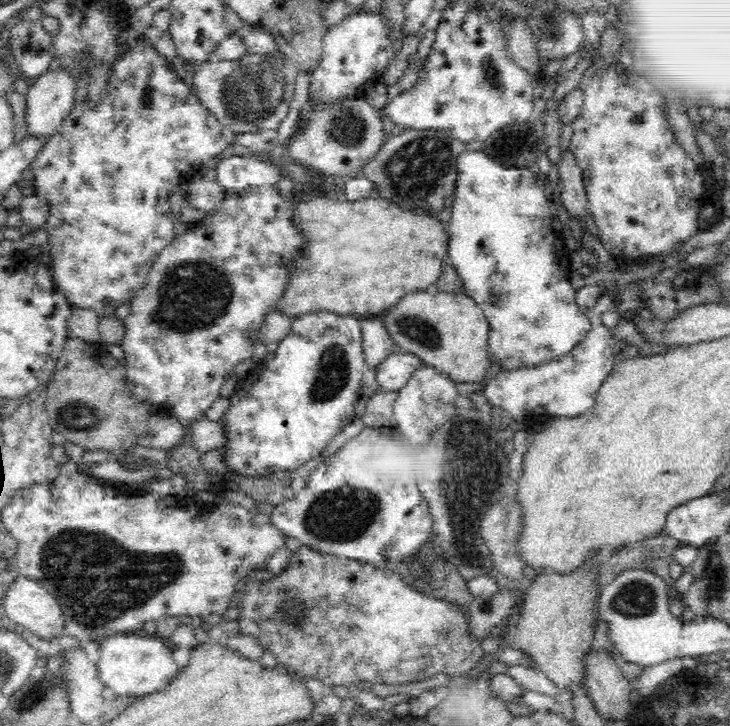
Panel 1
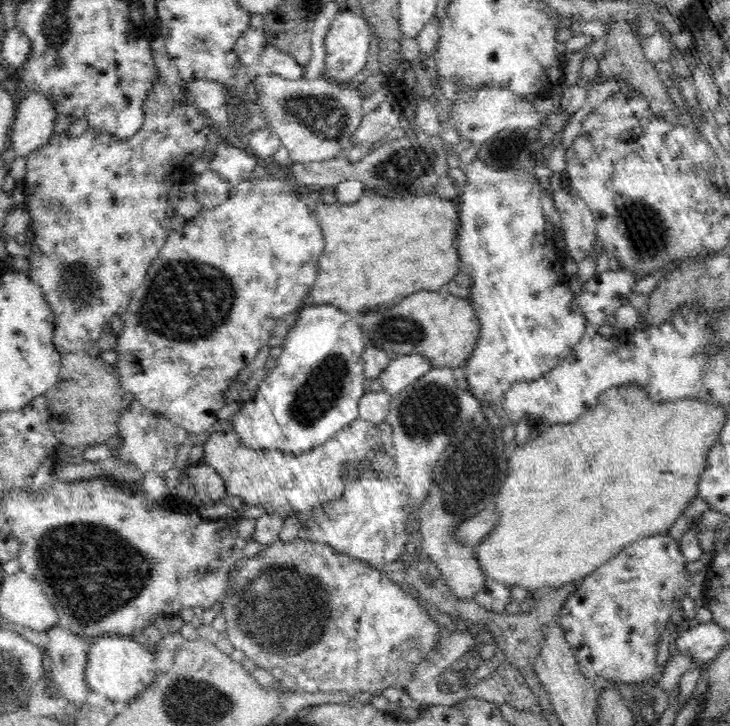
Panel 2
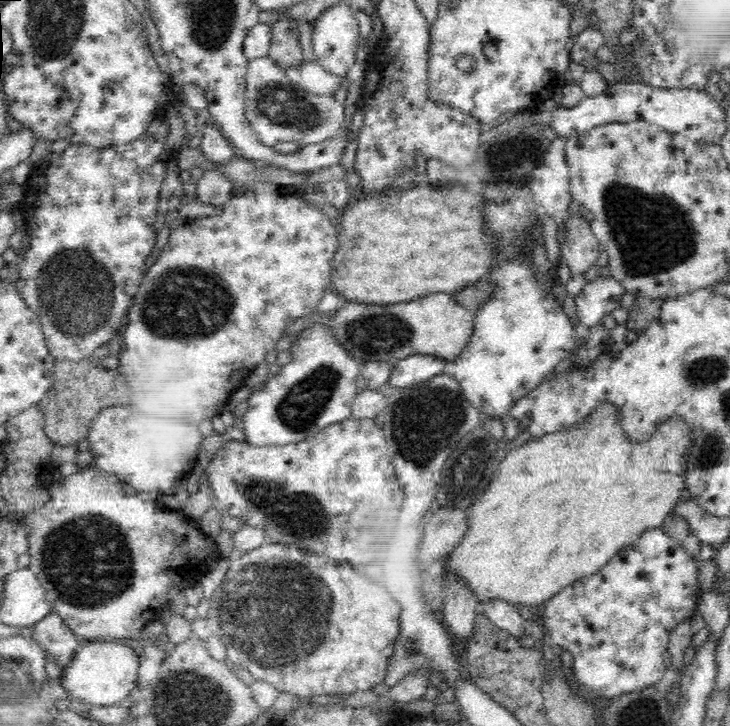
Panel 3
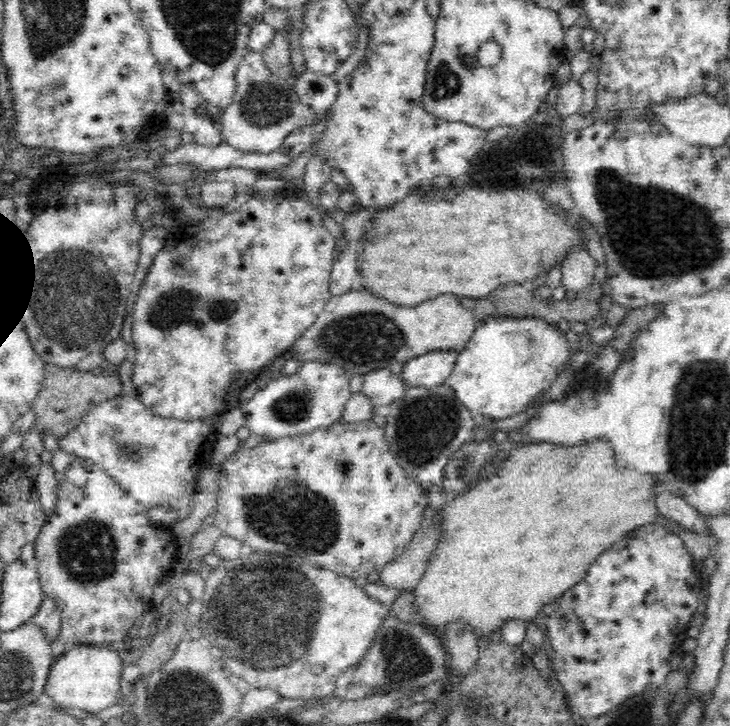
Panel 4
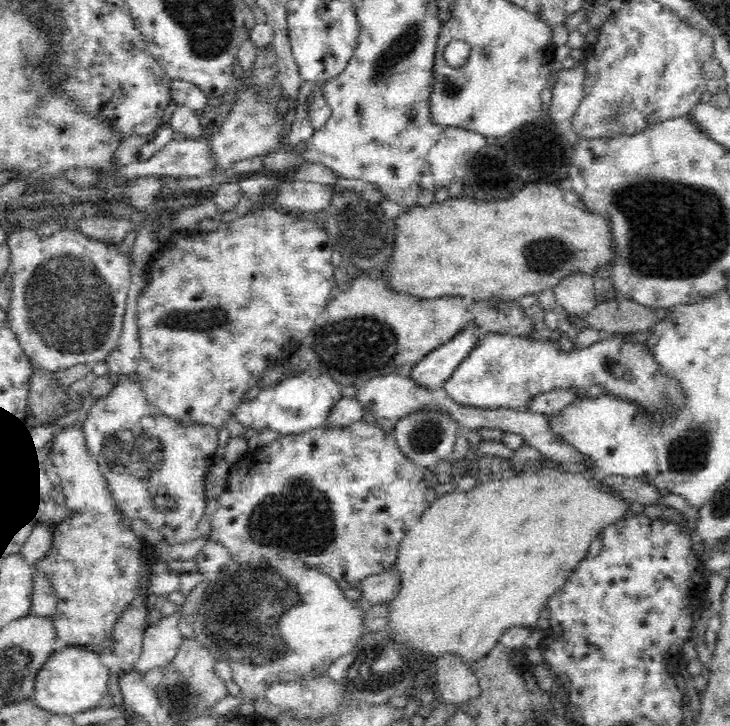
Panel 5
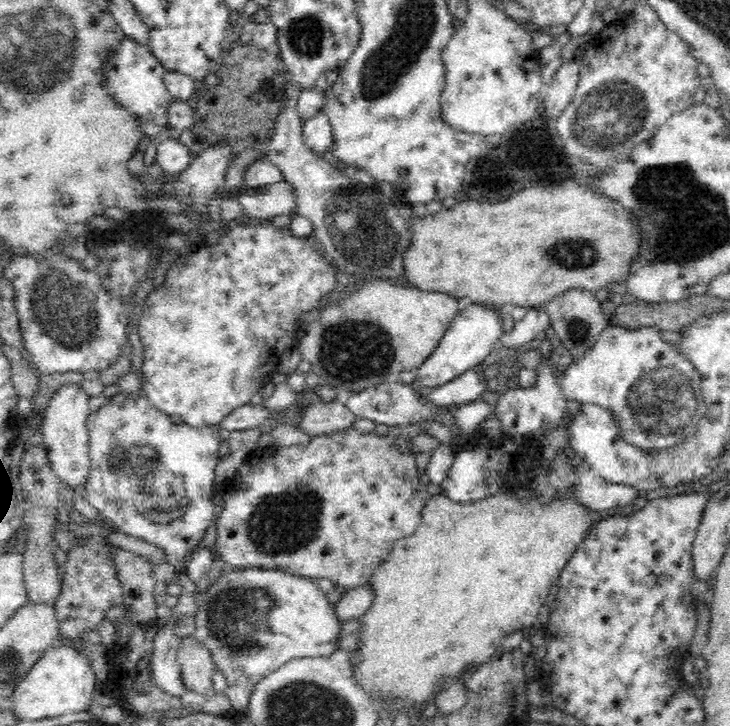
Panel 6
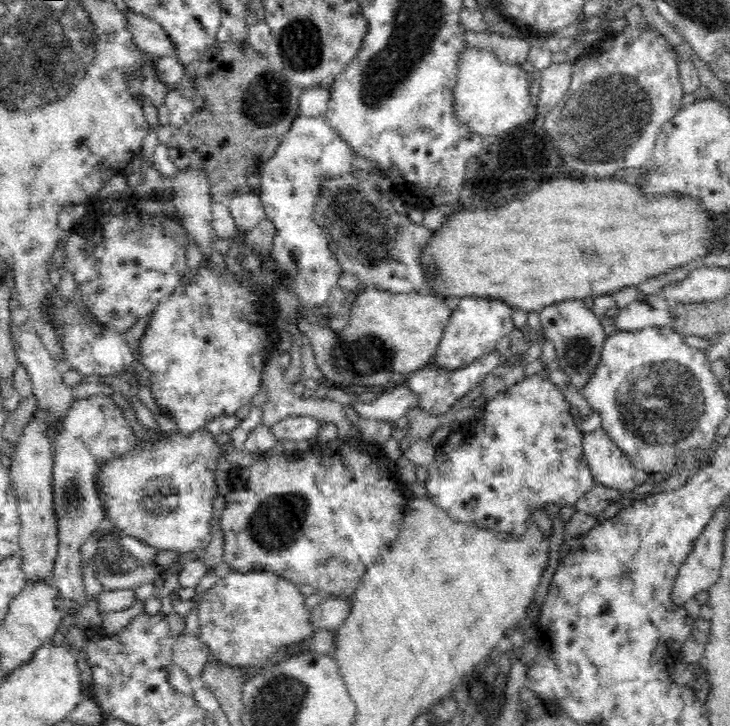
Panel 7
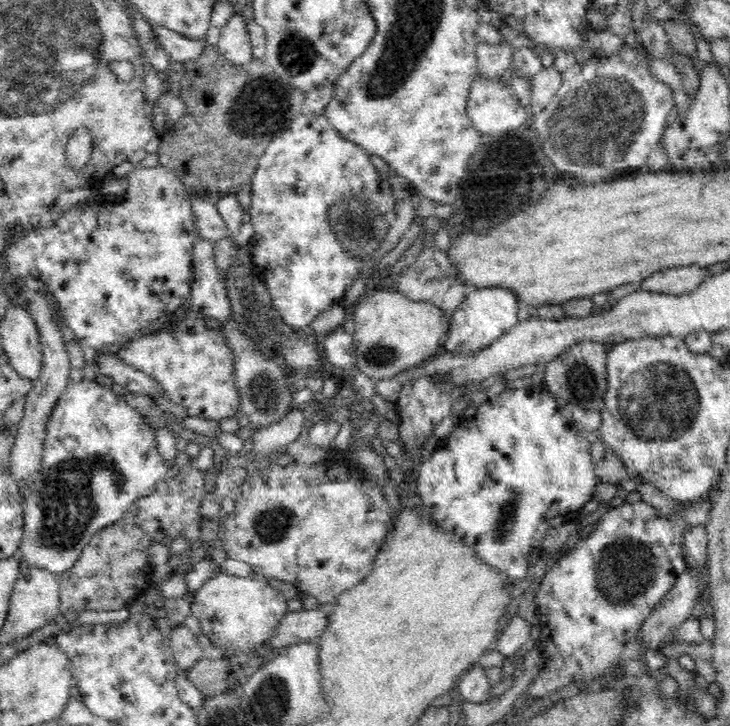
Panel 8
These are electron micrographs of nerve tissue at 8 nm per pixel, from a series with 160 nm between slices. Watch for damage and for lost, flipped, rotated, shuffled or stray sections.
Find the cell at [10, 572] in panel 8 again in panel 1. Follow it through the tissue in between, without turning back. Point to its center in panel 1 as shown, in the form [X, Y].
[29, 604]

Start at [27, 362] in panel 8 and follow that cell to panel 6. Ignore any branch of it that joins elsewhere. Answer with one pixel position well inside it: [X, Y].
[65, 431]

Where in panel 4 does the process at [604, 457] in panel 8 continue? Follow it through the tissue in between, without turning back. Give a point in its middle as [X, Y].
[704, 378]

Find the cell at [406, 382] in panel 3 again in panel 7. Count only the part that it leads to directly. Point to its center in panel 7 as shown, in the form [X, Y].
[477, 324]

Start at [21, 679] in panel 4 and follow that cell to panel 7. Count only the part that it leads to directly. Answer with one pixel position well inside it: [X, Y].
[34, 618]

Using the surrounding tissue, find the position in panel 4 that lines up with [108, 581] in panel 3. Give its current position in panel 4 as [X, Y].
[108, 581]

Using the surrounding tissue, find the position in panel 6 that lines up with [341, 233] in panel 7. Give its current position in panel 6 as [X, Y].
[341, 233]

